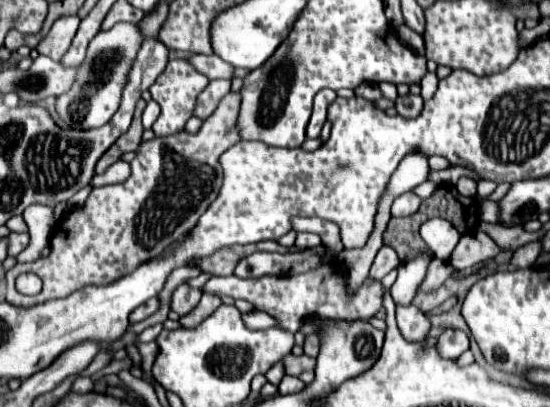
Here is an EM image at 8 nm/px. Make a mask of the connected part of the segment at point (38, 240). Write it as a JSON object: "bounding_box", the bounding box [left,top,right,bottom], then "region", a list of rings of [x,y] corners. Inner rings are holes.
{"bounding_box":[17,204,55,262],"region":[[[31,204],[23,212],[23,218],[25,218],[27,226],[29,226],[31,244],[17,256],[17,260],[19,262],[29,262],[29,260],[37,260],[41,256],[41,250],[49,242],[51,228],[55,224],[55,208],[43,206],[43,204]]]}

